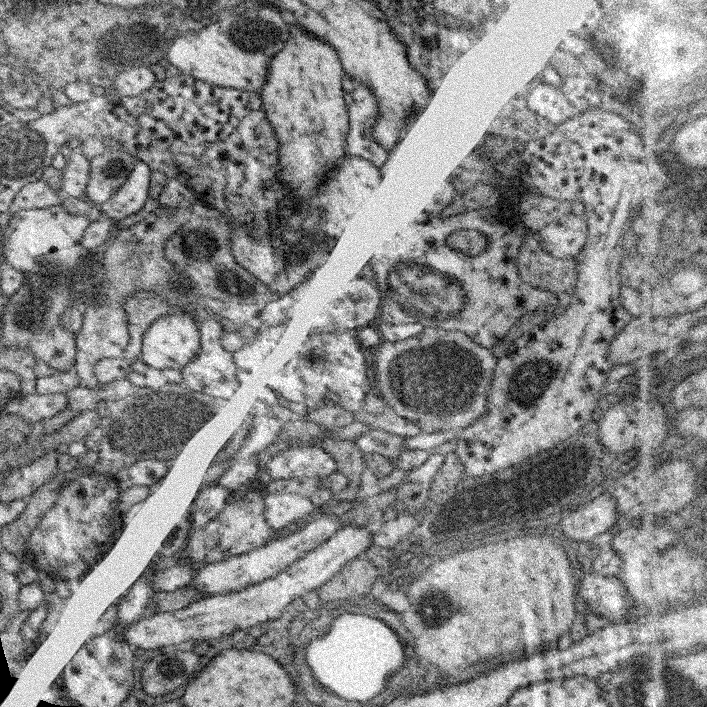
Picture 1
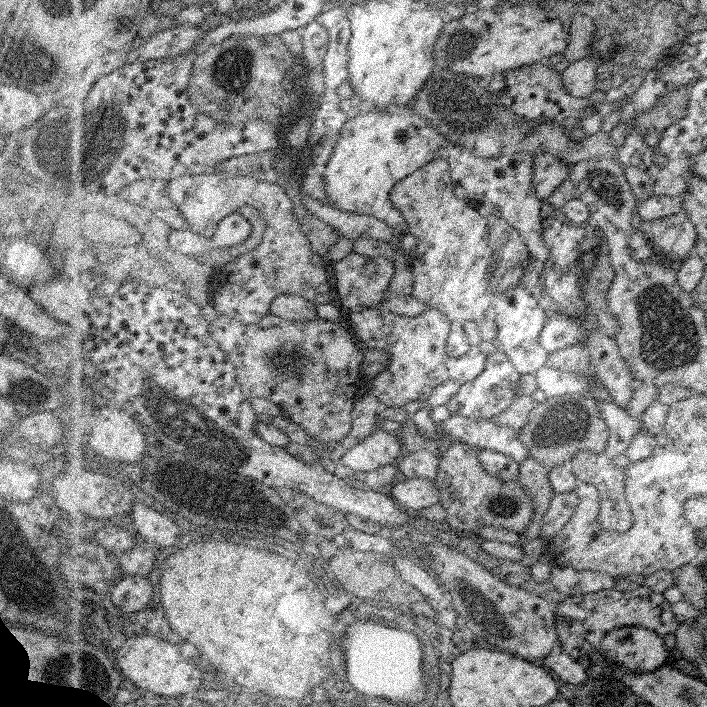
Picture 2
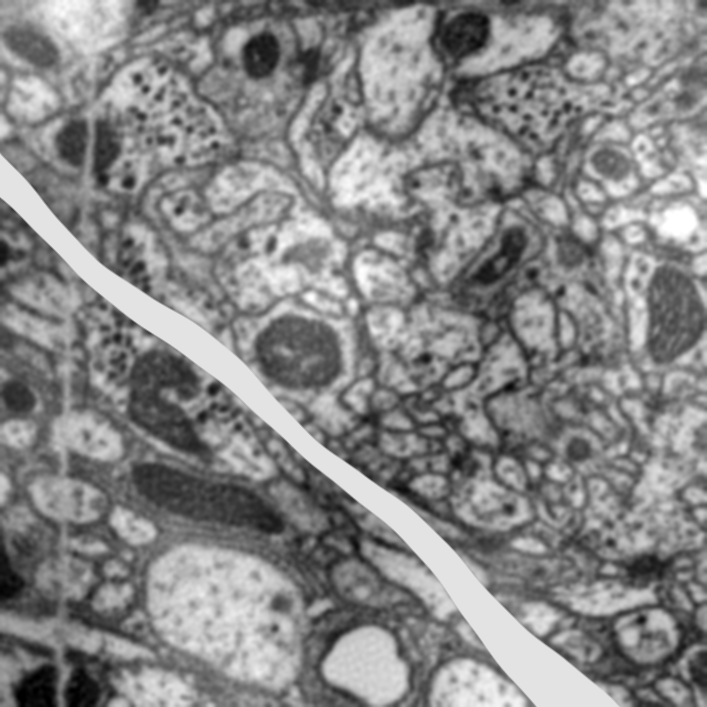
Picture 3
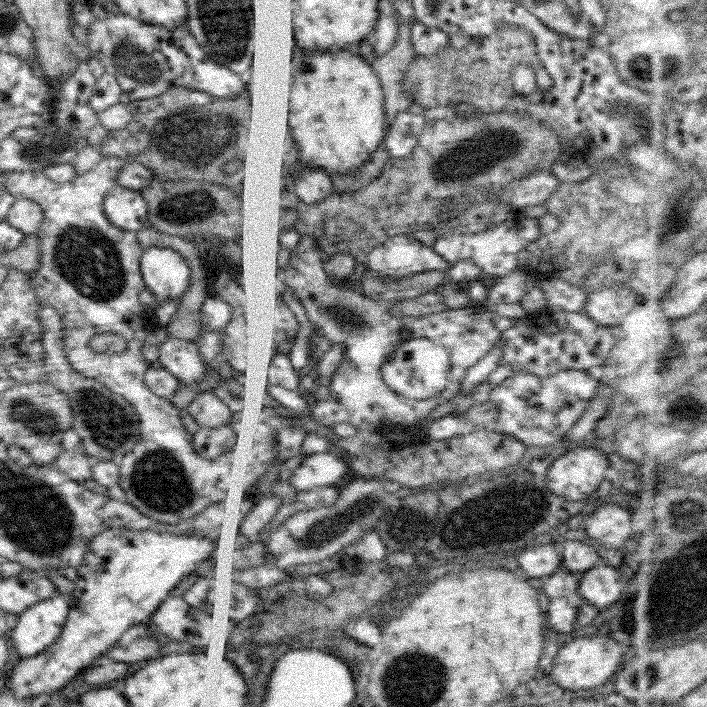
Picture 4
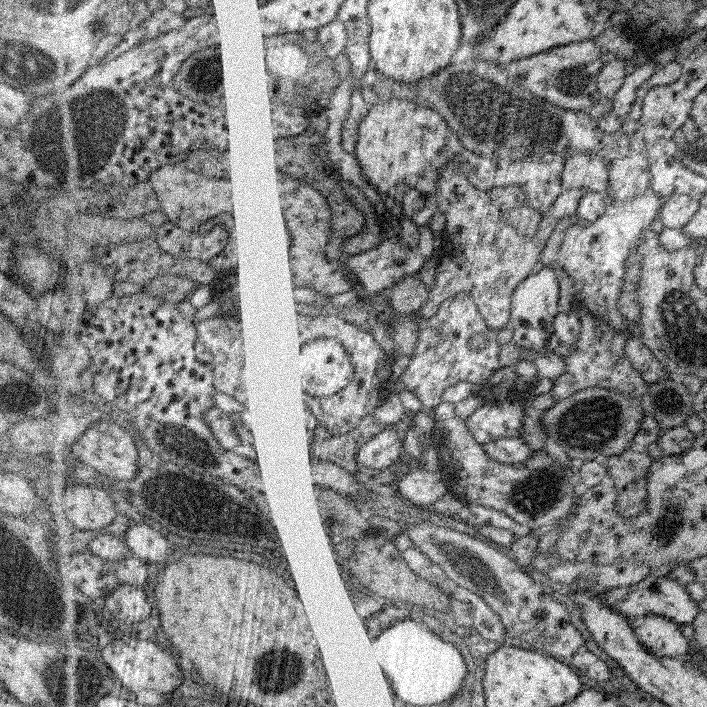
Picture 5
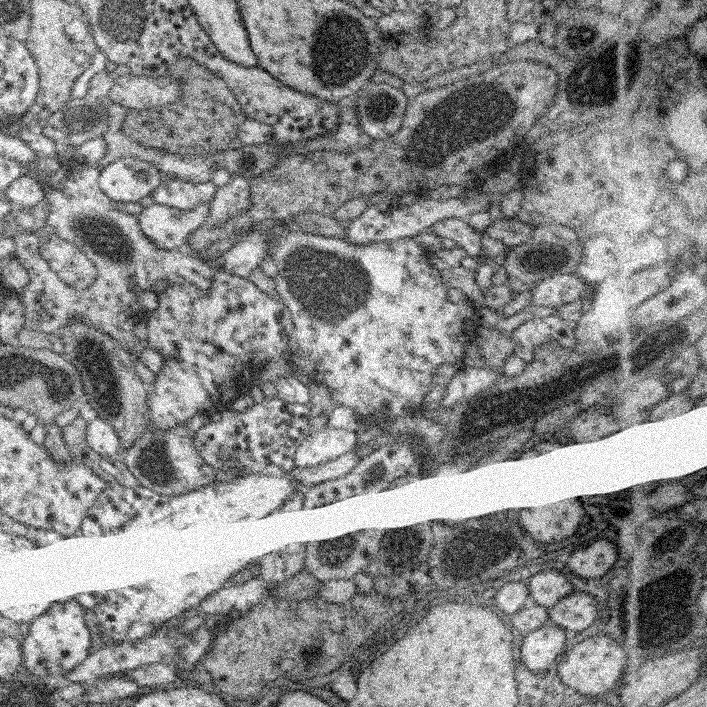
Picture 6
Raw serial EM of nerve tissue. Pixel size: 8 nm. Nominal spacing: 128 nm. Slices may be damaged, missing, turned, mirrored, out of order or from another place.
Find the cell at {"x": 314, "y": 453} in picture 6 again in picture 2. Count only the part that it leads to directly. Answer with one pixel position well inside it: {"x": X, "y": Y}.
{"x": 416, "y": 494}

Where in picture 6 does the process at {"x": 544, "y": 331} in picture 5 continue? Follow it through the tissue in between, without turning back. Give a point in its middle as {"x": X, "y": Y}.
{"x": 165, "y": 228}

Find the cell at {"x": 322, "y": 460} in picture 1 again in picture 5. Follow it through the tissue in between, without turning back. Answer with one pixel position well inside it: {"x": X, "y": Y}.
{"x": 382, "y": 452}

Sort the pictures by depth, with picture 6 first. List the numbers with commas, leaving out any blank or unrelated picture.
6, 4, 5, 2, 3, 1

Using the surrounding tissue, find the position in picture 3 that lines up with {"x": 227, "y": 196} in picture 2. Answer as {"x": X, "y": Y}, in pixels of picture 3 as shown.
{"x": 244, "y": 178}

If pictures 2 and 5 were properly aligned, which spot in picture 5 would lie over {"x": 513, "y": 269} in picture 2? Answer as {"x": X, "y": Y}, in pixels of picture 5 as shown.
{"x": 531, "y": 266}

